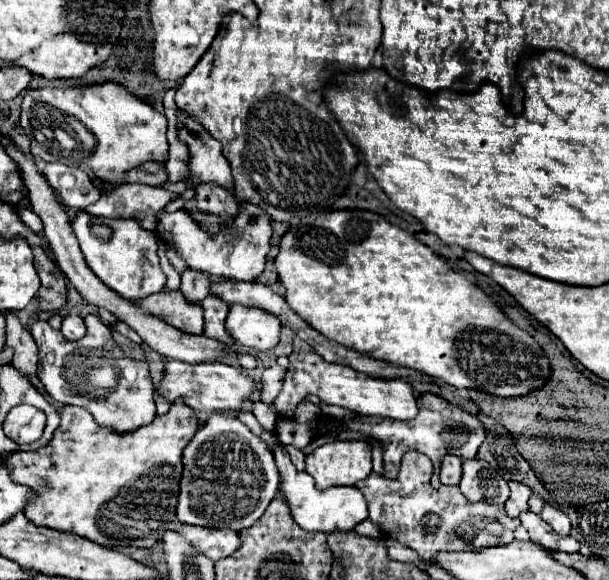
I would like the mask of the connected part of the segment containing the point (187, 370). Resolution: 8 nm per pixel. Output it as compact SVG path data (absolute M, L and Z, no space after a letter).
M180 360L164 362L164 378L158 386L158 394L166 398L170 404L178 398L184 400L196 412L238 412L244 406L244 400L252 396L254 382L246 378L238 366L228 366L222 362L214 364L184 364Z

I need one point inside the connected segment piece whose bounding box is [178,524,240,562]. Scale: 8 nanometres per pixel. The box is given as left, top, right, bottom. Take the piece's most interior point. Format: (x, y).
(216, 543)

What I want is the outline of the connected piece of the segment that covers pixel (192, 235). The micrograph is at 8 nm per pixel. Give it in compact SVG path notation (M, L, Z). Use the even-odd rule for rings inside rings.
M240 204L240 214L230 226L232 226L232 232L220 232L214 238L210 238L188 216L188 212L180 210L174 214L160 212L156 232L166 242L172 242L176 246L176 250L180 252L180 256L186 260L186 264L192 270L206 272L208 276L224 276L230 280L252 282L266 268L266 258L270 252L270 236L272 236L270 218L266 216L266 212L262 208L258 208L254 204Z

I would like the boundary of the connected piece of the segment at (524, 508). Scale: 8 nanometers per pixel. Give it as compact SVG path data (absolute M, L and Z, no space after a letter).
M510 482L510 498L506 500L506 512L510 518L518 518L522 512L528 512L528 500L532 496L532 490L526 484L520 482Z

